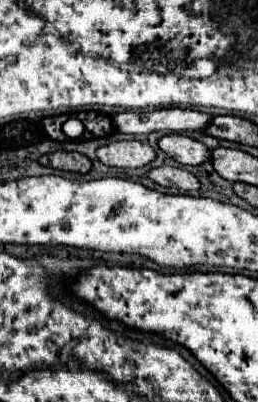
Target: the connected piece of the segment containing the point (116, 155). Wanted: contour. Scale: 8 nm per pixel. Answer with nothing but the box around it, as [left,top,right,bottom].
[98,141,156,169]

